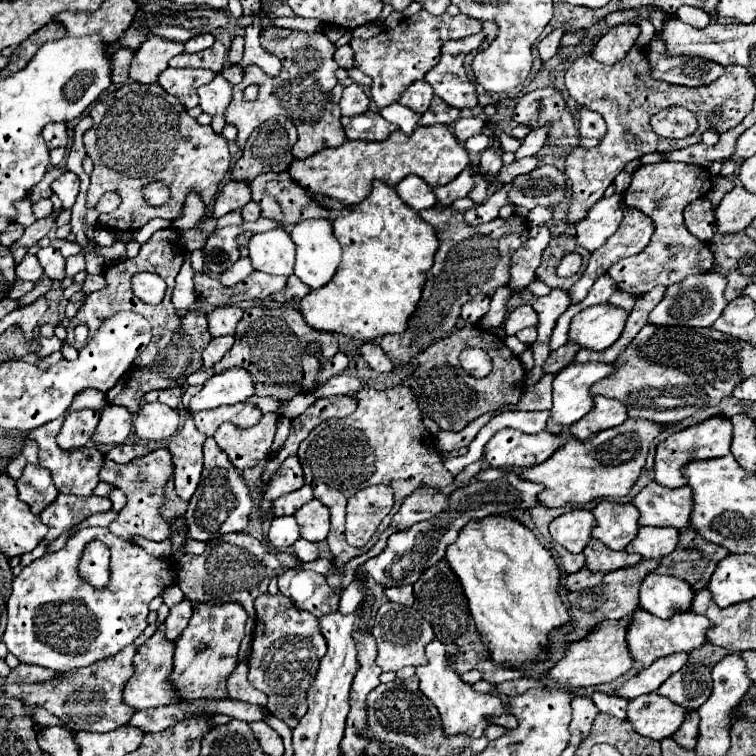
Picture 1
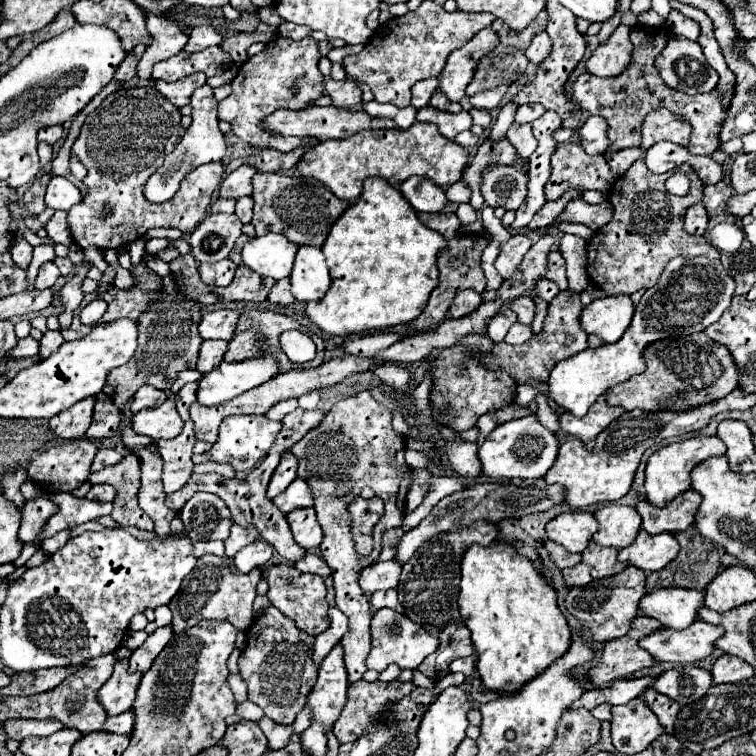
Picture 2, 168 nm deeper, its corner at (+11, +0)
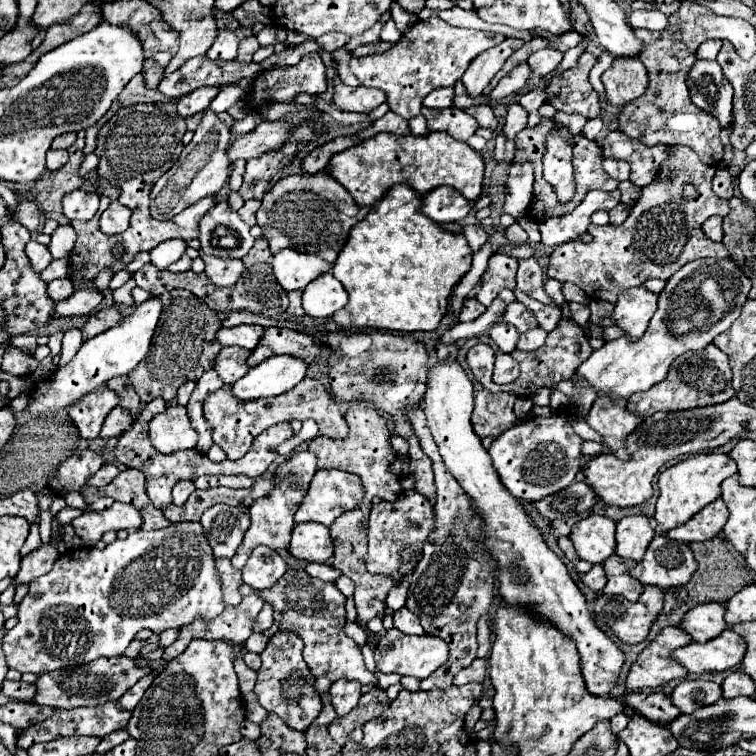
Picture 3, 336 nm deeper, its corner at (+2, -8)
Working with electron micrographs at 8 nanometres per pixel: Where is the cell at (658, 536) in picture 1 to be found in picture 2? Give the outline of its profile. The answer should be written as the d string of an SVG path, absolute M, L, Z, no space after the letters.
M645 530L639 532L635 542L625 550L619 550L617 560L633 564L645 572L657 572L671 564L679 554L679 542L673 534L649 534Z

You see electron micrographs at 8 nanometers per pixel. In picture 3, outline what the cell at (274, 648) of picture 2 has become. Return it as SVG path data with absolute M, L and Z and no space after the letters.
M278 630L260 656L262 666L258 670L258 680L254 686L258 702L270 714L280 716L292 730L306 730L312 720L318 718L322 702L318 690L314 688L314 674L310 672L310 668L306 668L306 662L302 660L302 640L298 640L294 632Z

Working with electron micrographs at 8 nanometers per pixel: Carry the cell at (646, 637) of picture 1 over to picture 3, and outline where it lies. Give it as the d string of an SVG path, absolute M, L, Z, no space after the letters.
M726 628L722 636L708 640L706 644L690 642L682 648L672 652L672 660L682 664L690 674L704 674L704 672L722 672L734 668L742 662L746 652L746 642Z

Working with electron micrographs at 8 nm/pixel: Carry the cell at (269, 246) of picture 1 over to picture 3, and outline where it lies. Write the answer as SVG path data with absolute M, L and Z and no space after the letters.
M284 248L272 254L272 272L284 290L304 290L310 280L330 268L332 264L326 264L322 258L302 254L294 248Z

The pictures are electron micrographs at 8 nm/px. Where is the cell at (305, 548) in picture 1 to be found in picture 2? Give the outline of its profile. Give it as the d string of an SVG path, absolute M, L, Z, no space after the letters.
M307 554L305 560L299 560L299 562L295 564L295 568L297 568L299 572L311 572L311 574L317 574L317 576L321 576L321 578L331 576L331 568L325 564L323 558L319 558L319 556L315 556L315 554Z

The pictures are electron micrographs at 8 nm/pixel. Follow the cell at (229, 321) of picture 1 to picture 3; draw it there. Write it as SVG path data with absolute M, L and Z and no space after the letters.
M242 324L242 326L234 326L234 328L220 328L218 332L218 342L222 346L242 346L242 348L256 348L260 336L262 336L262 326L254 326L254 324Z

